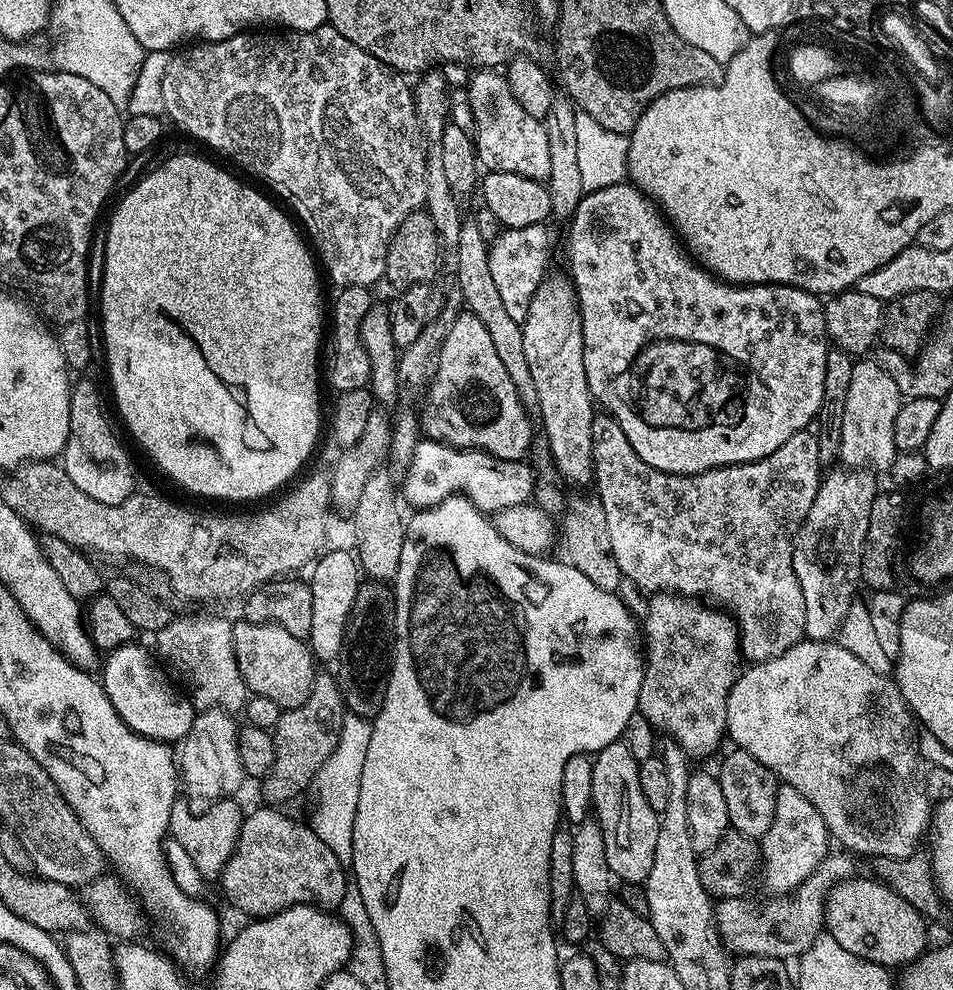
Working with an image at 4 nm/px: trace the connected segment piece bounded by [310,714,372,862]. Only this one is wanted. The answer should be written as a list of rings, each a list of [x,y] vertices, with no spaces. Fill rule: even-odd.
[[[345,715],[342,722],[342,734],[338,738],[338,746],[334,746],[334,754],[326,758],[322,770],[318,770],[314,781],[316,792],[316,809],[312,812],[310,827],[330,850],[342,862],[352,859],[352,835],[354,834],[354,818],[358,806],[358,790],[362,782],[362,766],[366,763],[366,750],[370,750],[370,734],[372,726],[361,716]]]

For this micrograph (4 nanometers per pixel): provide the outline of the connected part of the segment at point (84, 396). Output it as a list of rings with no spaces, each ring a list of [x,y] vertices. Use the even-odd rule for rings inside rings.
[[[88,380],[75,381],[72,390],[70,434],[62,453],[62,467],[70,482],[74,482],[82,494],[90,494],[94,502],[106,502],[106,506],[118,506],[137,491],[132,460],[108,421],[108,412],[104,409],[99,390]]]

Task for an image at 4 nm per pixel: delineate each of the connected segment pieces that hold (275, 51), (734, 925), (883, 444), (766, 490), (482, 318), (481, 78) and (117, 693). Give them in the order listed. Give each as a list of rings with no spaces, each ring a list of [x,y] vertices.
[[[331,26],[309,32],[245,30],[225,40],[200,42],[192,47],[196,48],[190,49],[189,52],[177,51],[175,53],[177,56],[173,55],[166,66],[166,78],[162,78],[162,102],[167,119],[169,121],[172,119],[182,131],[189,132],[194,139],[209,144],[214,151],[237,160],[246,171],[253,172],[260,180],[265,180],[282,199],[288,200],[287,207],[291,215],[299,221],[310,240],[312,235],[311,243],[322,261],[323,271],[326,276],[328,271],[329,278],[336,283],[336,286],[340,288],[362,286],[371,289],[372,284],[378,283],[379,280],[383,281],[386,254],[390,250],[390,242],[394,234],[408,216],[421,211],[427,202],[428,154],[424,143],[424,131],[420,128],[420,119],[416,113],[414,92],[410,84],[404,81],[407,79],[401,73],[381,64],[378,58],[366,54],[366,50],[354,46],[354,42],[342,38],[342,34],[338,34],[338,30],[334,30]]]
[[[829,853],[828,857],[815,868],[810,878],[806,878],[806,881],[800,884],[792,893],[788,893],[785,896],[771,897],[760,906],[744,907],[745,899],[743,897],[723,897],[717,899],[713,905],[713,920],[724,951],[728,955],[735,957],[758,955],[777,958],[785,962],[791,960],[790,958],[792,960],[799,959],[802,953],[808,950],[817,937],[822,934],[824,928],[824,908],[828,892],[836,884],[849,880],[855,875],[853,862],[855,859],[849,853],[841,853]]]
[[[860,358],[853,363],[850,390],[846,393],[842,410],[842,438],[838,457],[845,469],[875,470],[877,473],[887,473],[891,469],[898,455],[894,446],[894,418],[898,416],[901,403],[898,382],[894,382],[894,378],[890,378],[890,374],[878,366],[875,358]]]
[[[600,414],[592,422],[592,475],[594,477],[594,489],[596,488],[595,495],[599,499],[602,510],[605,511],[606,529],[610,534],[610,547],[614,558],[617,560],[617,565],[620,567],[623,579],[628,584],[629,582],[632,583],[634,587],[648,592],[647,594],[674,592],[677,596],[703,598],[705,601],[719,606],[735,620],[740,634],[740,651],[743,659],[748,662],[778,658],[783,652],[790,650],[790,646],[794,646],[805,639],[806,601],[802,599],[802,586],[798,586],[798,578],[794,574],[792,544],[814,502],[814,494],[818,494],[820,489],[822,465],[815,436],[811,436],[805,431],[794,434],[782,446],[778,446],[778,450],[774,450],[774,454],[749,464],[715,468],[714,470],[699,472],[693,476],[675,476],[669,472],[654,470],[654,466],[646,466],[646,462],[642,462],[642,458],[638,458],[638,454],[634,454],[634,446],[630,446],[630,442],[626,442],[626,434],[622,434],[622,428],[618,426],[616,419],[607,414]]]
[[[474,214],[465,215],[461,222],[460,237],[454,251],[456,257],[456,285],[457,293],[461,301],[466,302],[465,307],[472,312],[490,333],[490,340],[501,359],[510,382],[518,391],[519,400],[529,413],[537,413],[540,408],[538,392],[534,387],[534,378],[531,377],[530,366],[527,365],[526,352],[523,349],[522,326],[514,322],[514,318],[507,313],[503,305],[502,297],[499,295],[498,286],[495,285],[494,277],[491,275],[489,256],[489,245],[486,244],[482,233],[479,231],[477,218]]]
[[[480,70],[477,71],[477,76],[473,78],[468,84],[468,108],[472,111],[472,124],[476,127],[474,129],[474,141],[476,147],[476,158],[485,169],[493,172],[509,172],[510,174],[522,174],[526,178],[531,180],[538,180],[541,182],[547,181],[550,174],[550,145],[546,142],[546,130],[543,123],[539,120],[535,120],[530,114],[526,114],[526,110],[522,108],[522,102],[518,102],[518,98],[514,98],[514,90],[510,90],[508,85],[507,75],[501,74],[496,70]]]
[[[133,642],[107,653],[108,661],[104,664],[104,676],[102,675],[104,693],[110,698],[122,722],[126,722],[126,726],[130,726],[130,730],[134,730],[139,736],[165,742],[183,741],[194,722],[197,709],[188,702],[180,704],[168,681],[169,673],[157,663],[149,649],[148,652],[139,642]]]

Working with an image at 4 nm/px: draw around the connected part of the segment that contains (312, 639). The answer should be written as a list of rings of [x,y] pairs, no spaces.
[[[336,548],[333,552],[325,551],[315,561],[311,572],[310,583],[314,594],[314,615],[312,615],[312,625],[310,625],[310,634],[306,643],[317,661],[335,661],[344,645],[350,610],[354,606],[354,598],[358,598],[358,590],[362,583],[360,561],[351,551],[343,552],[342,549]]]

